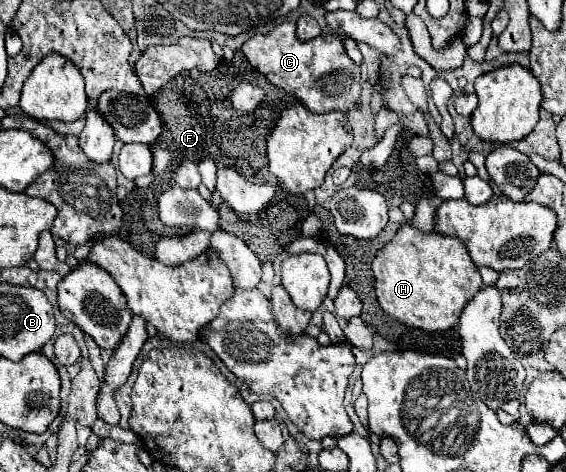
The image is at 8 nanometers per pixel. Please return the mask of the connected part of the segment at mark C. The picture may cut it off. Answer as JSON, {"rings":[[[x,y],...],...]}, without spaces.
{"rings":[[[285,21],[265,35],[253,35],[247,39],[243,43],[243,53],[273,85],[293,93],[295,99],[303,101],[313,113],[349,111],[357,105],[361,95],[359,65],[349,59],[343,39],[337,35],[323,33],[311,41],[301,41],[295,37],[295,21]]]}

